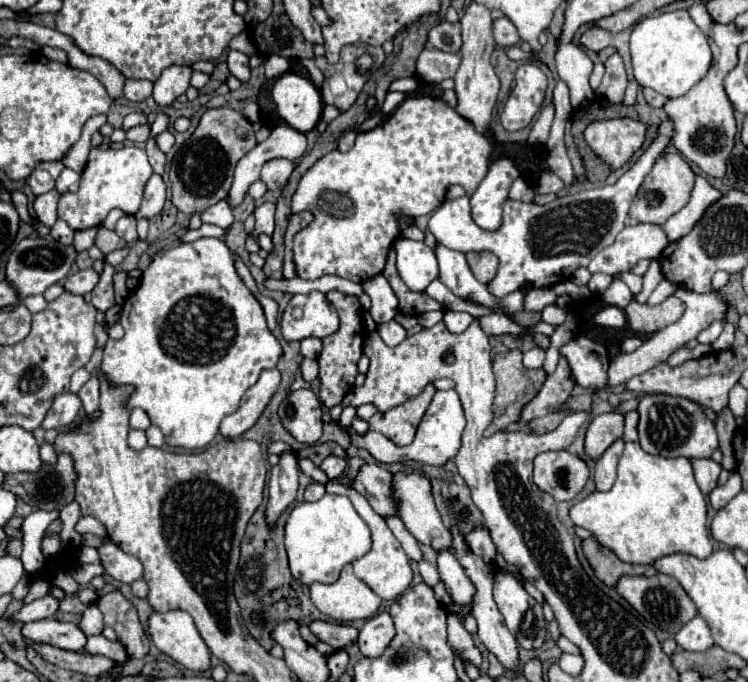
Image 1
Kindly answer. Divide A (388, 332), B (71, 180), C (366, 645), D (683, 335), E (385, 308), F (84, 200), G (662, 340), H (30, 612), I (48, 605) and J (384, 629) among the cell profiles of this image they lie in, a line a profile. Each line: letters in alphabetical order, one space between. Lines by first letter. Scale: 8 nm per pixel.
A
B
C J
D G
E
F
H I

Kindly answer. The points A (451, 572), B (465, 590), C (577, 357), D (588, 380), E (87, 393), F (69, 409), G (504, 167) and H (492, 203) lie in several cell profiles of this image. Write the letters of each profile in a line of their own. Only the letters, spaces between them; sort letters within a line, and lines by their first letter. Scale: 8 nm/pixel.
A B
C D
E
F
G H

